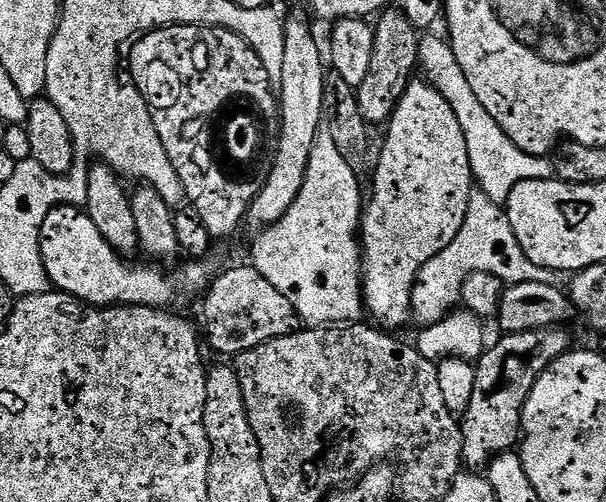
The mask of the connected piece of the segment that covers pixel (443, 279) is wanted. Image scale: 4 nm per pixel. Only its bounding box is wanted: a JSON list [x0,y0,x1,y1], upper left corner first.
[410,192,560,327]

